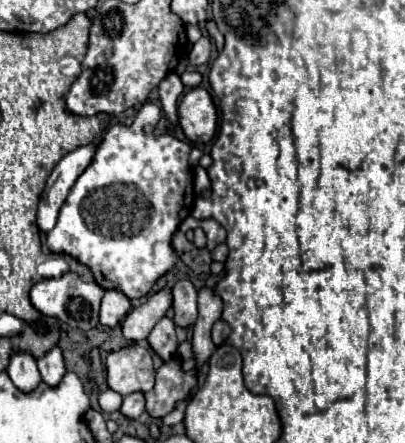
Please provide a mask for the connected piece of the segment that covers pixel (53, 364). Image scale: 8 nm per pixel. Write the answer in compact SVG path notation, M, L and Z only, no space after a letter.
M52 347L50 351L46 351L44 357L38 359L38 369L40 369L40 375L42 375L42 381L46 381L48 385L58 385L62 375L66 373L66 367L64 367L64 357L62 357L62 351L60 347Z

